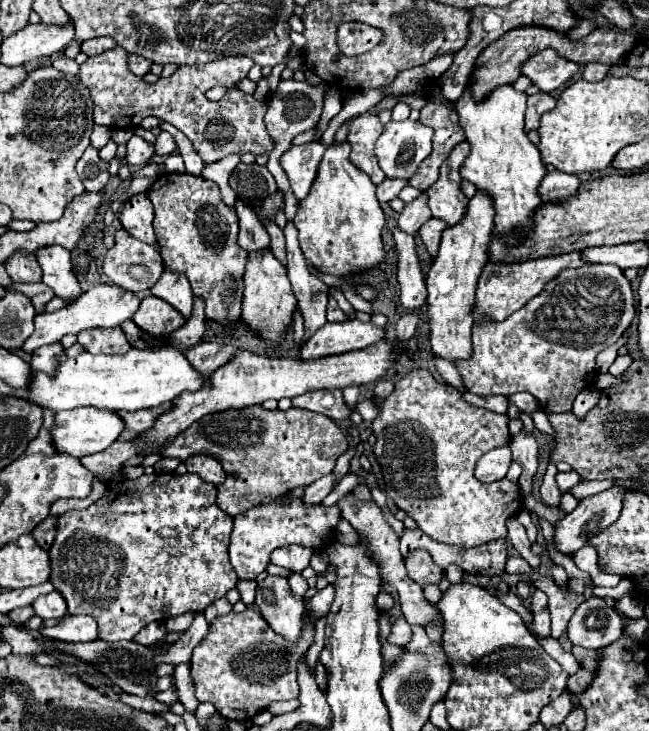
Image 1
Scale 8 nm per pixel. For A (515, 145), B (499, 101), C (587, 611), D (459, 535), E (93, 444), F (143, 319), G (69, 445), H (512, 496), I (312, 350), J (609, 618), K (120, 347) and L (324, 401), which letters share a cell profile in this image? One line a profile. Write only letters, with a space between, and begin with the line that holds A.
A B
C J
D H
E G
F
I
K
L

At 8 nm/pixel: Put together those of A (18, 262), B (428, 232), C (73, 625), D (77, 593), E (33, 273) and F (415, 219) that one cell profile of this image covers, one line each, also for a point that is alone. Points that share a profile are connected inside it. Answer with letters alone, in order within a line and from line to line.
A E
B
C
D
F

